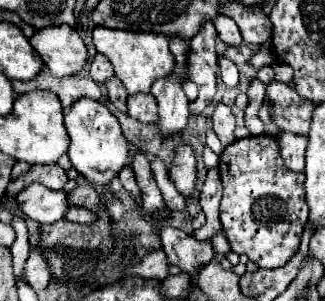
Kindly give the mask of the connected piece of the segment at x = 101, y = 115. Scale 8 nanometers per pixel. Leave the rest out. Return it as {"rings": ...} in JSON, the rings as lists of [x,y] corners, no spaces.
{"rings":[[[82,98],[78,100],[64,116],[64,124],[70,136],[70,148],[68,148],[68,158],[72,166],[92,184],[104,186],[112,178],[116,178],[130,162],[128,158],[128,142],[120,130],[120,122],[110,114],[110,110],[96,100]]]}

